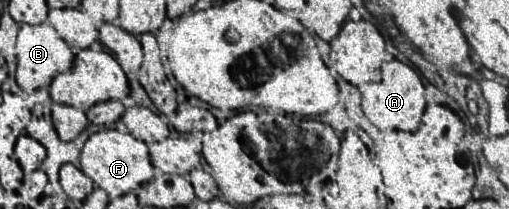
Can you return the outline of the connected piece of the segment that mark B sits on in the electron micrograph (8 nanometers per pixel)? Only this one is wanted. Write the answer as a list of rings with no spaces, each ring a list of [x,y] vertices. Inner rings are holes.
[[[22,23],[18,39],[16,39],[16,55],[18,55],[16,81],[28,93],[32,93],[40,87],[48,87],[50,81],[58,73],[70,71],[70,67],[74,63],[72,49],[66,45],[66,41],[62,41],[62,37],[58,37],[56,29],[50,23],[40,23],[40,25]]]

